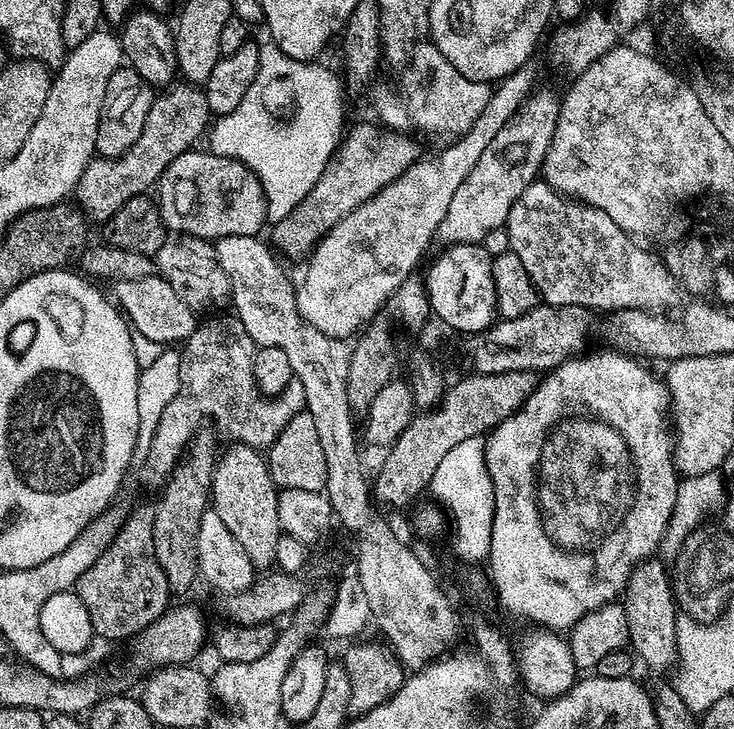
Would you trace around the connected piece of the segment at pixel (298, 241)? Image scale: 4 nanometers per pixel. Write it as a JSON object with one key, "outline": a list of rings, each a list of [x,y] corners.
{"outline":[[[360,124],[352,130],[350,128],[310,194],[306,194],[306,198],[302,198],[302,202],[298,202],[298,206],[286,214],[286,218],[271,225],[271,243],[277,253],[285,252],[288,256],[296,256],[299,252],[311,253],[320,239],[338,221],[346,218],[346,214],[362,206],[362,202],[372,196],[377,196],[387,184],[395,182],[411,164],[421,159],[422,152],[412,141],[411,135],[373,124]]]}

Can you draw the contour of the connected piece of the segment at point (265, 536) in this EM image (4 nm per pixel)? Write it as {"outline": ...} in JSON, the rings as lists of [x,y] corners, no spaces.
{"outline":[[[236,444],[217,459],[210,489],[211,507],[226,522],[230,534],[242,542],[242,550],[246,550],[253,567],[258,570],[271,569],[276,564],[276,551],[280,548],[282,535],[279,501],[276,483],[272,481],[272,472],[261,449]]]}

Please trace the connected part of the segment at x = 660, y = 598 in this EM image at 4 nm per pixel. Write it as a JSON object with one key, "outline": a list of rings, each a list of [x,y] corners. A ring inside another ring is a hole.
{"outline":[[[646,559],[632,571],[628,585],[622,593],[622,603],[626,614],[628,639],[635,655],[639,659],[641,656],[654,671],[664,672],[668,667],[671,669],[678,658],[676,655],[678,606],[672,595],[669,573],[666,568],[664,572],[663,562],[656,559]]]}

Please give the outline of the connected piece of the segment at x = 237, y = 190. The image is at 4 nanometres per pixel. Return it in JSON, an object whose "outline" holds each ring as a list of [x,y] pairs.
{"outline":[[[189,150],[174,158],[160,175],[158,189],[158,207],[164,219],[165,229],[180,236],[197,236],[200,239],[215,242],[227,236],[254,236],[263,233],[268,220],[268,199],[264,197],[264,188],[260,179],[242,162],[218,156],[211,150],[198,152]]]}

